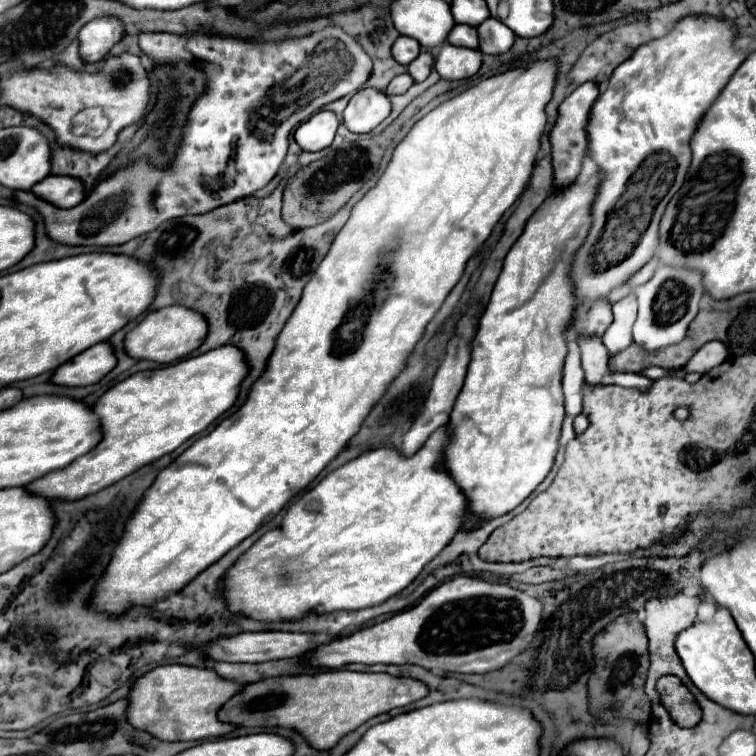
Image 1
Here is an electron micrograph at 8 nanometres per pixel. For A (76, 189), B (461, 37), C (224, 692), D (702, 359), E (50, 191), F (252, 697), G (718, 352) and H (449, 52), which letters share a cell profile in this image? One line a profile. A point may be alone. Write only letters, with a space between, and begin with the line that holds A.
A E
B
C
D G
F
H

